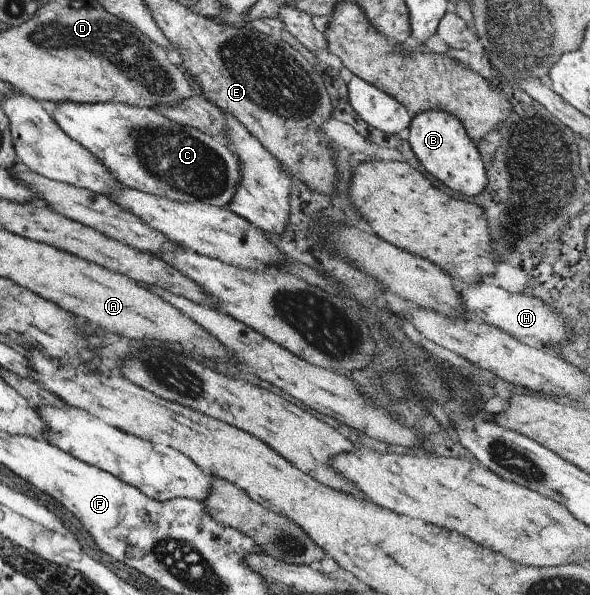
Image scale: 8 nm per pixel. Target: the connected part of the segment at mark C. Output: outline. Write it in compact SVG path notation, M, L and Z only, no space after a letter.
M63 101L63 103L56 103L57 107L53 109L51 117L53 121L61 128L61 131L65 132L65 135L69 139L73 139L74 142L79 143L81 147L85 147L95 159L105 167L105 171L109 171L111 177L117 179L121 185L125 185L125 188L131 188L140 192L145 192L155 197L167 198L179 203L194 202L199 200L201 203L225 208L233 197L237 185L239 185L239 179L241 179L241 169L239 161L237 161L237 155L229 151L225 143L219 141L219 139L209 137L204 133L201 133L198 129L187 127L186 125L179 125L170 119L167 119L164 115L161 115L157 110L148 107L129 107L129 105L121 105L121 103L69 103Z

